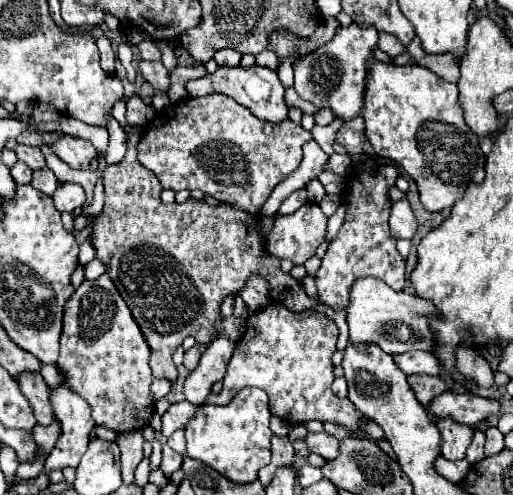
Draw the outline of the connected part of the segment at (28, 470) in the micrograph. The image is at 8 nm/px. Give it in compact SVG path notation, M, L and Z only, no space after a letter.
M41 458L41 462L33 462L33 464L21 464L17 468L17 478L35 478L41 472L45 458Z

